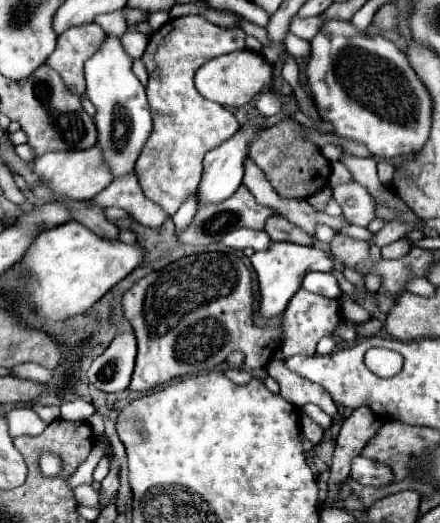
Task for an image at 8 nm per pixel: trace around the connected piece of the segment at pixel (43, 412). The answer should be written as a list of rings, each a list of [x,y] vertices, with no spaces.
[[[35,403],[33,411],[37,411],[39,417],[43,421],[47,421],[47,423],[53,423],[55,419],[59,419],[59,407],[53,407],[53,405],[39,405],[39,403]]]

